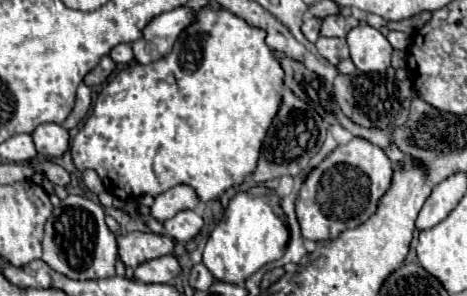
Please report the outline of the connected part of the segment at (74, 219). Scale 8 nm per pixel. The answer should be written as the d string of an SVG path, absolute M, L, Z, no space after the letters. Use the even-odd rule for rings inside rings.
M69 195L67 199L63 199L47 219L41 259L51 265L51 269L71 279L113 277L117 263L117 241L105 223L101 205L79 195Z

